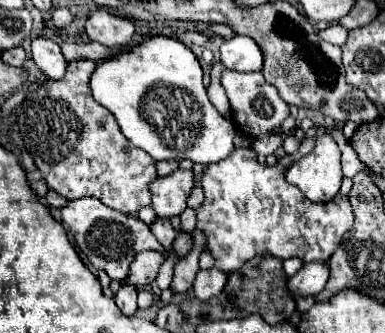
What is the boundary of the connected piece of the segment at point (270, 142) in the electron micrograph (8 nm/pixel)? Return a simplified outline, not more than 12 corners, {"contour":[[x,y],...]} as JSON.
{"contour":[[280,132],[254,142],[256,154],[270,156],[296,132]]}

